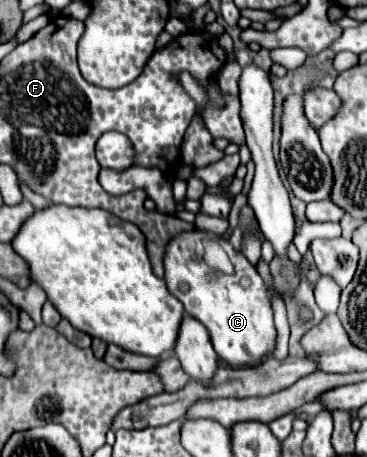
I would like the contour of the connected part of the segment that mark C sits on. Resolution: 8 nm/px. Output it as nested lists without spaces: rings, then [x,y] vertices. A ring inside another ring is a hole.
[[[191,231],[177,235],[165,253],[165,283],[173,297],[177,297],[185,313],[201,321],[209,335],[211,343],[221,361],[231,367],[259,367],[267,355],[273,355],[277,349],[277,329],[273,325],[273,307],[271,297],[267,295],[267,287],[257,273],[257,269],[239,255],[227,239],[219,239],[223,249],[227,251],[235,275],[215,273],[203,259],[203,233]]]

